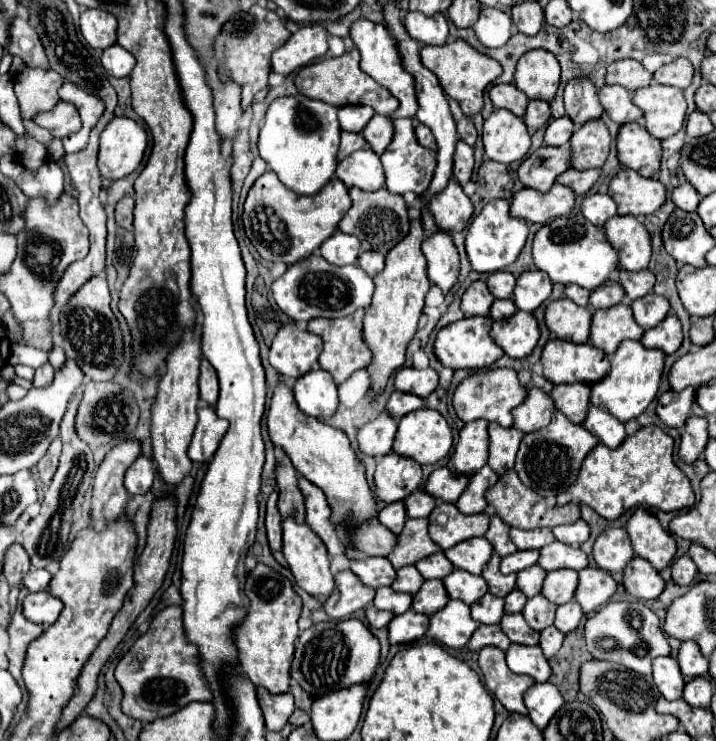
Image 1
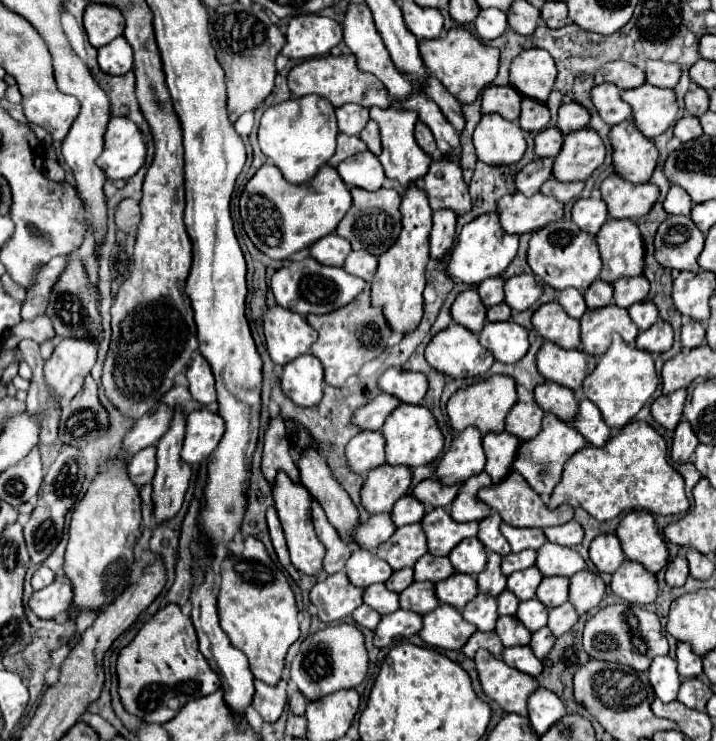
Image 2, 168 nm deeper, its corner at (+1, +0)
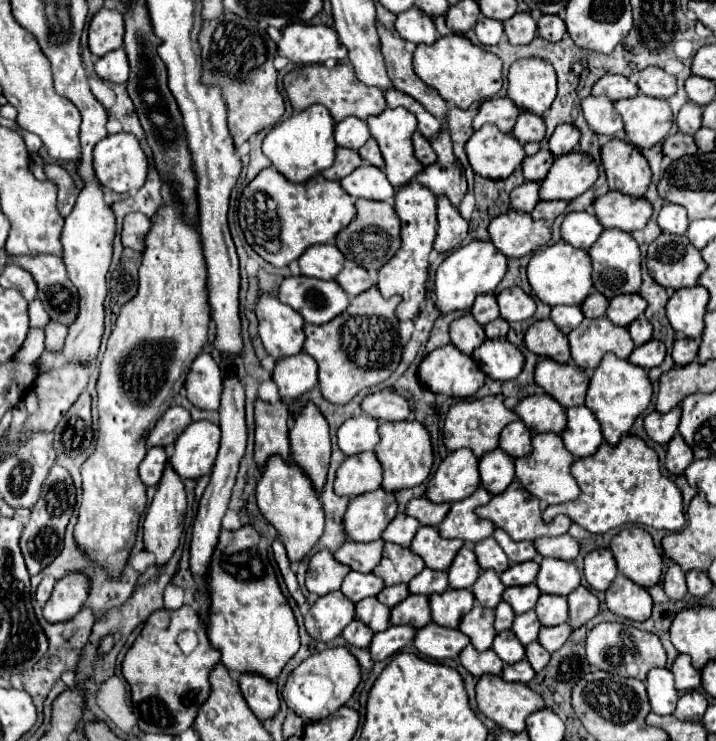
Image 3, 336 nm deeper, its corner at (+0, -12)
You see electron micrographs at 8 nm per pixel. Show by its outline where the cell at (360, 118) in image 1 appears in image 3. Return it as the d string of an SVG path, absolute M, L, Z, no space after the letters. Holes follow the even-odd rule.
M350 116L350 118L346 118L346 120L342 120L342 122L336 124L334 138L336 138L338 146L358 150L370 138L368 124L364 120L360 120L360 118Z

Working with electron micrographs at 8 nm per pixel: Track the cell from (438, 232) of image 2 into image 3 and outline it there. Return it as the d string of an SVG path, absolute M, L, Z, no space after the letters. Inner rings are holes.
M438 198L438 234L434 240L434 250L444 254L452 248L458 248L466 238L468 222L460 216L460 212L444 198Z

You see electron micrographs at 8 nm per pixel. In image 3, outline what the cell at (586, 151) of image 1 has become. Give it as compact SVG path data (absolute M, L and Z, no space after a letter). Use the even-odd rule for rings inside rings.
M574 150L556 158L540 186L540 200L574 200L598 180L598 164L586 152Z

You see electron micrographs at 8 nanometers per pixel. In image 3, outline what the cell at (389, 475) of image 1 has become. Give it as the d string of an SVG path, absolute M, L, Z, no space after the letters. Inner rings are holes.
M378 488L366 492L364 496L356 496L350 500L348 512L344 516L346 536L356 542L378 540L396 514L398 502L394 492Z

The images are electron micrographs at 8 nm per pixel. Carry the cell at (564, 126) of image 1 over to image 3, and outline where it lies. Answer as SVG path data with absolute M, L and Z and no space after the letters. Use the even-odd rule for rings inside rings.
M540 150L534 156L526 156L522 162L522 172L526 180L534 180L534 182L542 182L548 174L548 170L554 164L554 156L548 150Z

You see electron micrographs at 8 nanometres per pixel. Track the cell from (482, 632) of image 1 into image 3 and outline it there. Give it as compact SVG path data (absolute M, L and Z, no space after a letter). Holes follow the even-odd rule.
M468 644L462 654L460 654L460 664L474 676L482 676L482 674L500 674L504 668L504 662L496 656L496 652L484 650L484 652L476 652L476 648L472 648L472 644Z

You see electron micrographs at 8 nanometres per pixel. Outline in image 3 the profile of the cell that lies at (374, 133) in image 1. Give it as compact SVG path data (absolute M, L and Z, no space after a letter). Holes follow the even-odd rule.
M370 138L370 140L368 140L368 142L358 150L358 154L362 156L362 160L366 160L366 162L370 162L372 166L384 170L384 160L382 160L382 154L380 154L378 144L376 144L374 138Z

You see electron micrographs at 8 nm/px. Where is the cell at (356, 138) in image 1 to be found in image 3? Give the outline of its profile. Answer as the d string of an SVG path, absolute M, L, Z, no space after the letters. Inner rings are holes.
M336 148L336 160L334 164L322 172L324 178L328 180L342 180L350 172L354 172L362 164L362 158L356 150L350 148Z

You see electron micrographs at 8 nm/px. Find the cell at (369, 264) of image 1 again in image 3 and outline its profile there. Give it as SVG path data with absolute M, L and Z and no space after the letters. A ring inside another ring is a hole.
M346 264L342 268L342 272L338 274L338 284L350 294L350 296L358 296L360 292L366 292L368 288L374 286L374 280L370 278L370 274L356 266L356 264Z

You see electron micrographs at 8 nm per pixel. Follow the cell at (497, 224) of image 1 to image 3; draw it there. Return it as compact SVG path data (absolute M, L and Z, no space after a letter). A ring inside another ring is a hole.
M474 240L468 246L460 246L440 264L436 272L436 306L442 314L452 310L470 310L476 296L490 294L500 284L508 270L508 258L496 250L492 240Z

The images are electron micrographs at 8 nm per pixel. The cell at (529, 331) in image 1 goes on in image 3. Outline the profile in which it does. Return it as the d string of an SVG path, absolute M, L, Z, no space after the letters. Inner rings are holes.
M486 340L472 352L482 372L494 380L514 380L524 364L524 354L510 340Z

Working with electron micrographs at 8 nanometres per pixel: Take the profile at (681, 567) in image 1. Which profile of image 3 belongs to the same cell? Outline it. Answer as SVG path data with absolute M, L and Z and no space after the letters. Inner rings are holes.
M672 564L664 574L662 586L670 600L682 600L688 592L686 590L686 572L678 564Z

